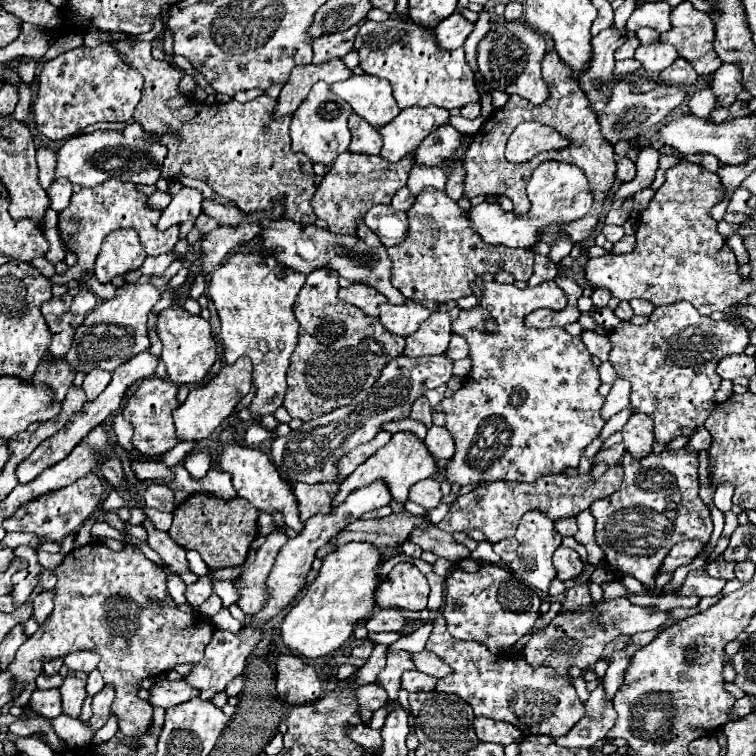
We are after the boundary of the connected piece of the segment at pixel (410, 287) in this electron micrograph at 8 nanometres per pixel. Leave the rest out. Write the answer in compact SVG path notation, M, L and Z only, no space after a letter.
M424 189L408 209L410 233L404 243L388 249L392 257L392 283L414 301L448 303L470 295L470 283L484 273L508 271L516 281L528 281L534 265L532 249L492 247L468 225L468 213L458 207L446 193Z

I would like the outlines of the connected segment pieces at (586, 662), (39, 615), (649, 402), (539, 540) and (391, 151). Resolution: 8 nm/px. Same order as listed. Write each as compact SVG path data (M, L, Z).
M612 599L606 601L606 611L604 613L584 613L584 615L556 615L556 619L542 631L538 631L530 643L526 645L526 663L532 667L552 667L556 669L558 675L570 677L568 667L578 665L578 667L590 667L598 661L602 655L604 647L616 639L618 635L634 635L642 631L656 629L662 621L666 619L664 611L654 611L650 613L646 607L632 605L628 599Z
M54 589L52 591L44 591L34 599L34 617L38 623L44 623L46 617L52 613L54 607Z
M674 303L656 307L650 315L650 321L642 327L634 323L618 323L610 331L610 363L616 369L616 373L632 383L630 389L630 403L636 407L636 411L642 411L646 415L652 415L656 427L654 435L658 443L668 443L670 439L678 435L690 437L696 427L700 427L708 415L714 411L714 393L720 387L720 376L716 375L716 365L720 359L732 353L744 353L744 347L750 343L750 331L744 325L738 325L734 321L714 321L710 317L700 315L690 303Z
M532 511L528 515L524 515L524 519L520 521L520 527L516 531L516 539L520 543L518 559L510 561L510 563L502 563L502 565L506 569L510 569L516 575L516 579L520 579L522 583L526 583L532 589L538 589L542 593L548 593L550 583L556 577L556 569L552 565L552 553L562 543L562 537L556 533L552 519L548 519L546 515L540 515L538 511Z
M410 107L400 111L398 117L394 117L390 123L380 127L380 135L384 139L380 157L384 161L396 163L404 159L406 155L412 155L418 145L432 133L436 127L448 125L450 121L448 111L442 107Z

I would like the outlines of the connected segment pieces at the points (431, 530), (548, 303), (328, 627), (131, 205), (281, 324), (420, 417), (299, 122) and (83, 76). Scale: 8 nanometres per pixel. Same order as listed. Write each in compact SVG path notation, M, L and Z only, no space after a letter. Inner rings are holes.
M428 525L428 531L416 531L412 535L412 541L420 545L424 551L432 551L438 557L444 557L448 561L462 561L470 557L470 549L462 543L458 543L452 533L440 531L436 525Z
M486 281L484 283L484 289L482 289L482 297L478 299L478 305L472 307L472 309L462 309L460 315L456 317L456 321L452 323L452 333L464 337L466 343L468 343L468 347L470 347L468 357L472 361L472 367L470 367L470 373L468 373L464 385L452 397L448 397L448 399L442 401L444 415L446 415L446 429L456 439L456 455L454 455L454 459L450 459L450 465L446 469L448 483L470 485L470 483L498 481L498 479L500 481L534 483L542 475L562 473L562 469L566 469L566 467L578 467L578 461L580 461L584 449L600 435L602 427L606 425L606 421L600 415L600 409L604 405L604 397L598 393L598 387L600 387L602 381L598 377L596 367L592 365L592 357L590 357L586 345L582 343L582 339L580 337L572 337L566 329L560 329L560 327L548 327L548 329L528 329L528 327L524 327L526 315L532 313L532 311L536 311L536 309L540 309L540 307L548 307L552 311L560 311L560 309L566 307L566 295L564 295L564 291L554 281L546 281L546 283L540 283L536 287L526 287L526 289L518 289L516 285L504 285L504 283L498 283L498 281ZM488 319L494 319L494 323L496 323L496 331L494 333L490 333L484 327Z
M348 543L328 553L314 583L306 595L290 609L282 621L282 639L286 647L302 657L318 659L348 643L354 625L376 609L374 591L378 587L378 567L382 553L372 543Z
M108 179L108 183L102 183L100 187L90 187L90 189L84 187L80 193L74 193L70 199L68 211L58 213L60 241L68 251L76 253L78 257L76 265L80 265L80 269L84 271L82 273L82 281L84 281L84 275L88 275L88 271L90 271L88 277L94 275L94 261L96 261L94 257L98 255L104 237L116 229L136 229L144 243L146 255L170 253L178 241L180 225L174 225L168 231L158 231L156 223L160 219L160 213L162 213L160 209L148 207L148 197L140 193L134 183L124 183L120 179Z
M258 247L230 255L222 267L210 273L208 297L212 299L222 321L226 363L234 363L238 357L248 355L254 365L254 385L258 389L250 405L254 415L270 415L284 401L286 369L298 343L298 323L292 305L304 287L304 281L306 275L276 263L272 255L260 255Z
M426 397L416 399L416 403L412 405L412 413L410 413L410 417L416 419L416 421L422 421L428 429L434 425L434 423L432 423L432 407L430 407L430 403L428 403Z
M318 81L304 103L296 109L290 123L290 137L292 137L292 151L300 151L308 155L312 161L320 161L324 165L334 163L334 159L344 153L350 145L350 131L348 131L348 117L352 115L352 107L344 103L338 95L330 91L330 85Z
M102 43L92 49L86 47L72 49L48 61L40 73L40 89L34 101L36 129L44 137L58 141L58 139L68 139L72 135L78 135L84 127L98 121L128 121L140 101L140 89L142 89L142 75L136 69L122 63L122 59L116 55L110 43Z

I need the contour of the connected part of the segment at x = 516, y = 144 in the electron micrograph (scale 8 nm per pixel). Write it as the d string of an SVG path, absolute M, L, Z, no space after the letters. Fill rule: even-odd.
M520 123L508 139L506 145L506 159L510 163L526 163L538 153L564 149L568 147L570 139L560 135L556 129L540 123Z

